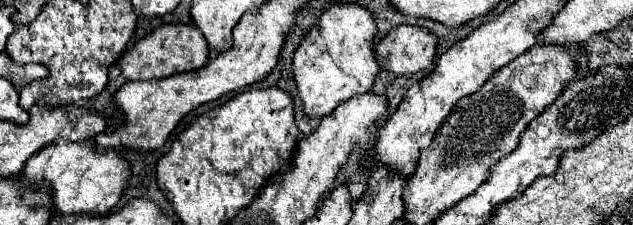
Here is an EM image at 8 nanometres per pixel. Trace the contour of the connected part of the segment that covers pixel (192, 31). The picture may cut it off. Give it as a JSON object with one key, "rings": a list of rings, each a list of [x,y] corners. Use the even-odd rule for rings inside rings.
{"rings":[[[173,24],[163,26],[139,40],[131,50],[127,50],[115,66],[121,70],[121,78],[125,80],[151,80],[151,78],[165,78],[179,72],[189,72],[201,68],[209,58],[209,50],[205,38],[193,24]]]}

